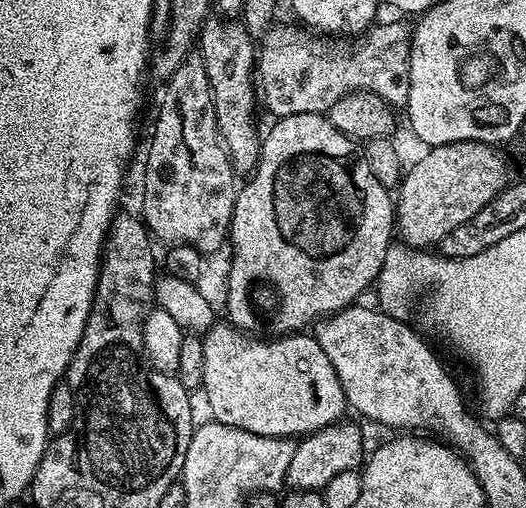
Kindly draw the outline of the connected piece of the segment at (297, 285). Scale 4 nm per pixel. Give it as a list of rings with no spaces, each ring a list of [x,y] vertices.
[[[306,113],[305,115],[289,115],[278,118],[271,130],[264,132],[259,147],[259,162],[253,172],[242,182],[235,195],[235,206],[231,216],[229,230],[229,249],[231,245],[231,270],[227,273],[227,317],[226,320],[237,329],[248,335],[262,335],[267,339],[285,337],[306,330],[316,319],[330,317],[332,313],[340,313],[349,305],[356,304],[367,288],[376,284],[381,267],[385,263],[385,251],[393,244],[396,232],[395,201],[392,194],[381,183],[377,183],[373,171],[369,171],[369,163],[363,158],[363,150],[356,142],[347,137],[326,115]]]

